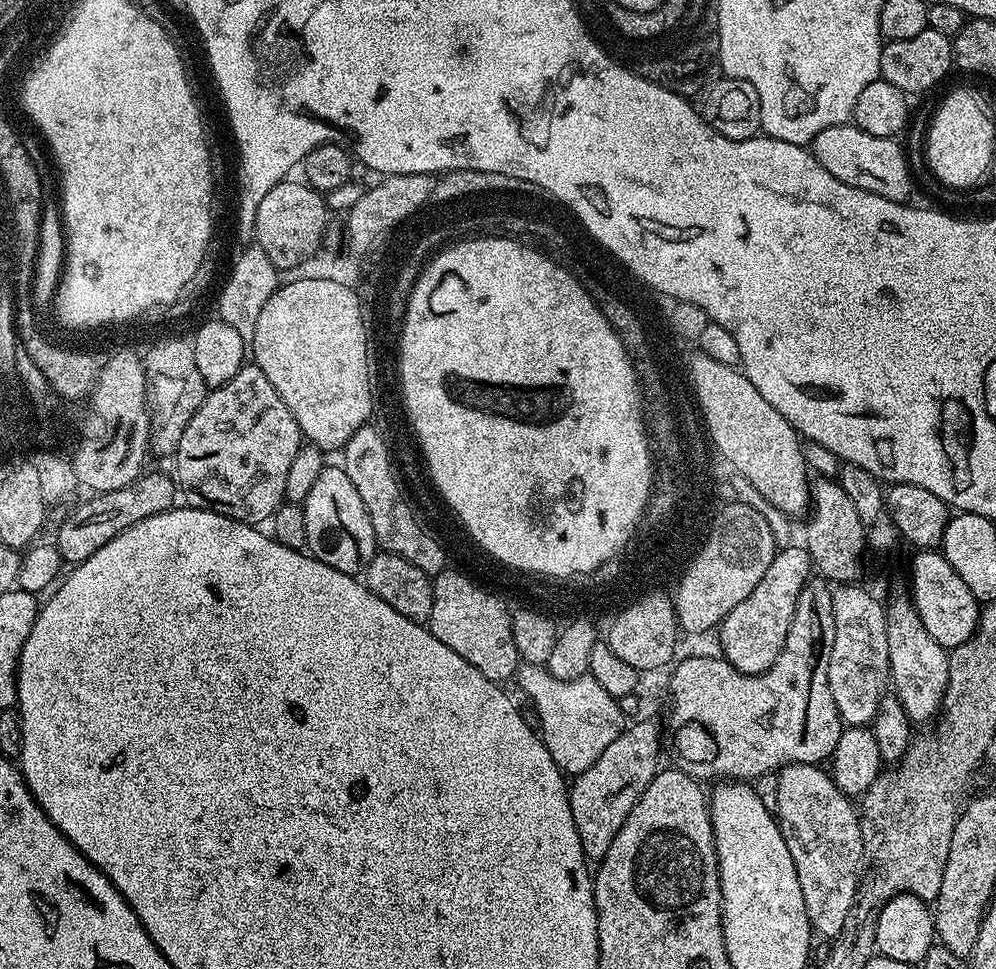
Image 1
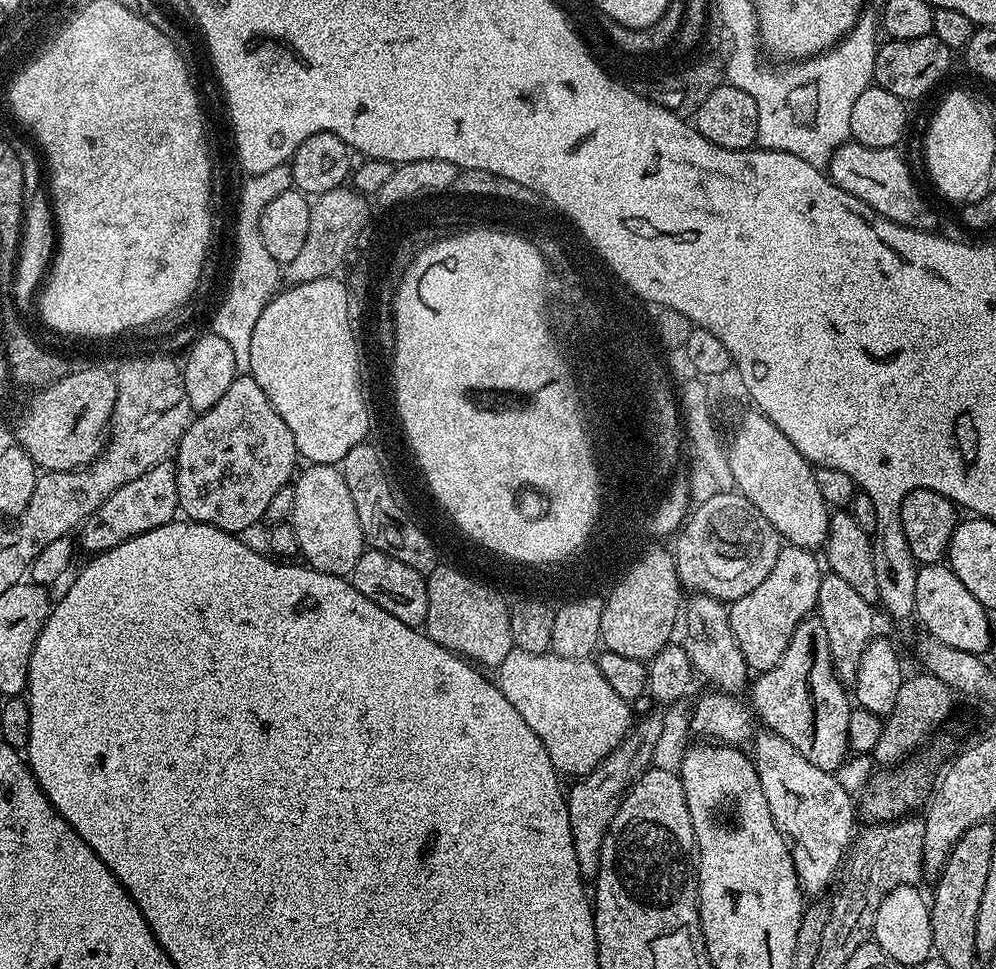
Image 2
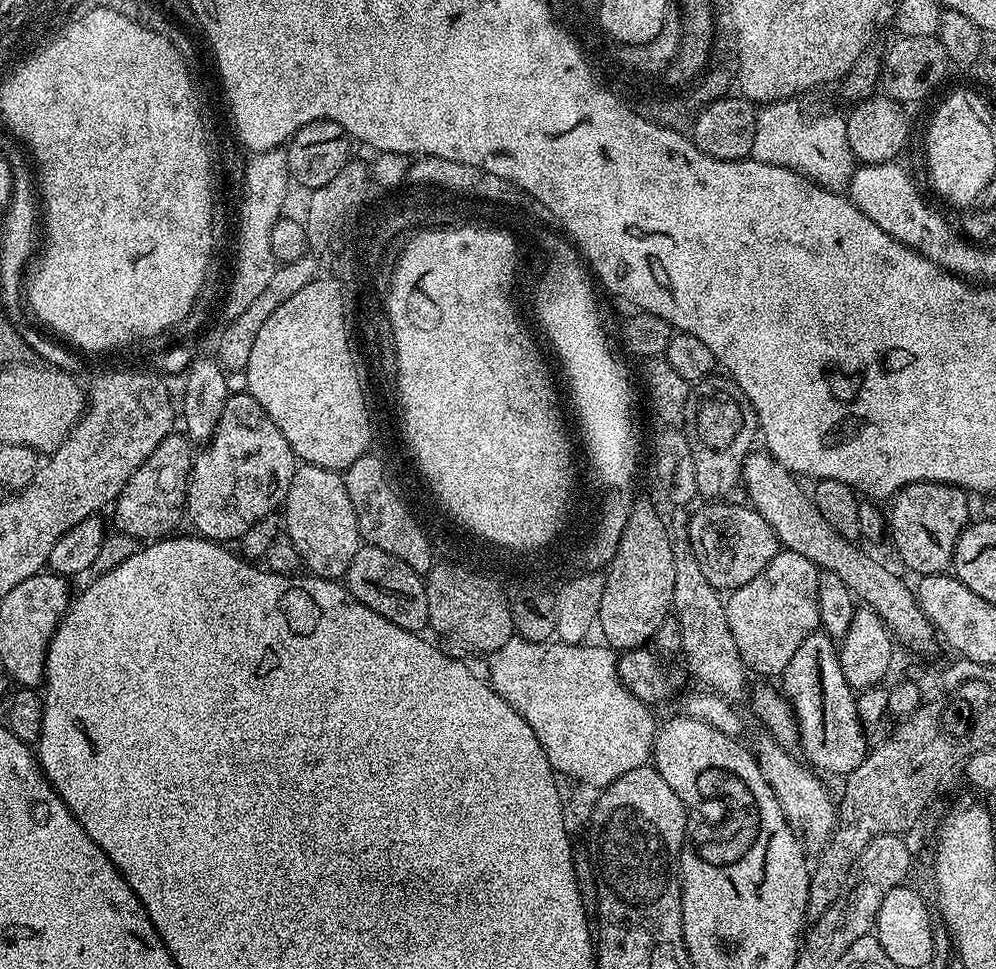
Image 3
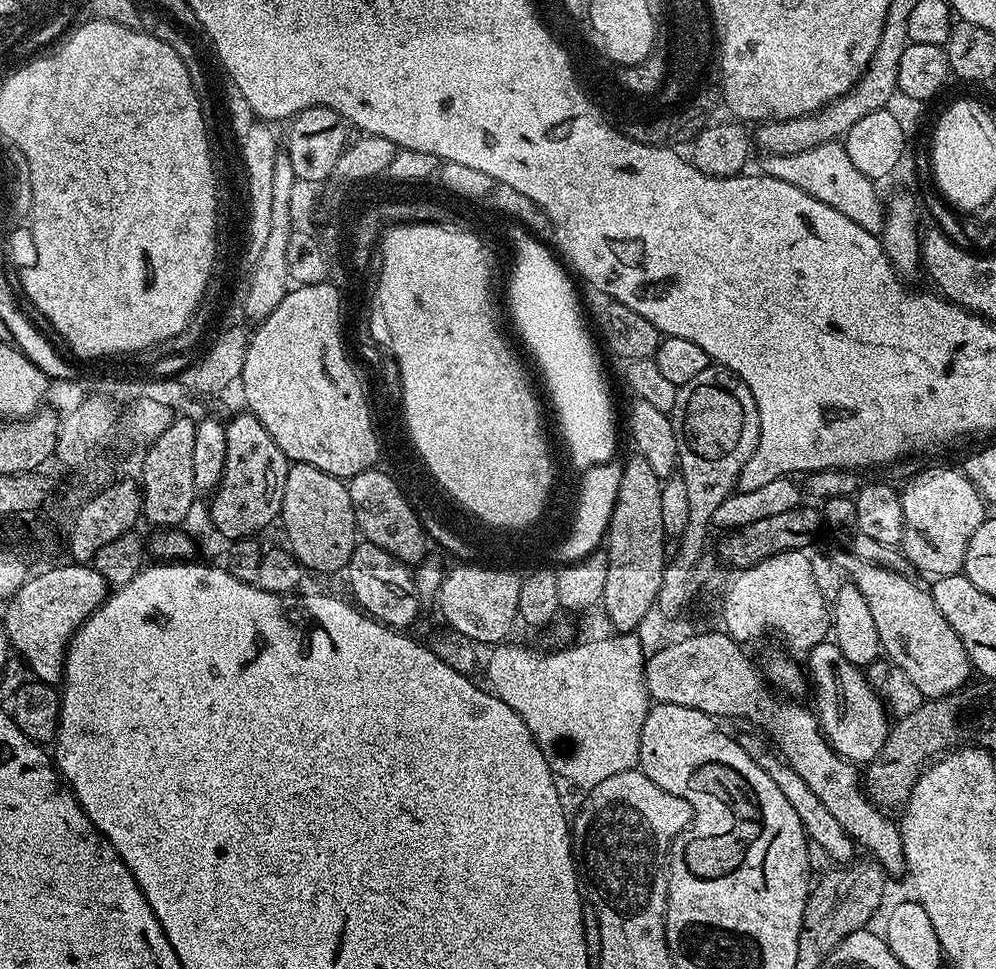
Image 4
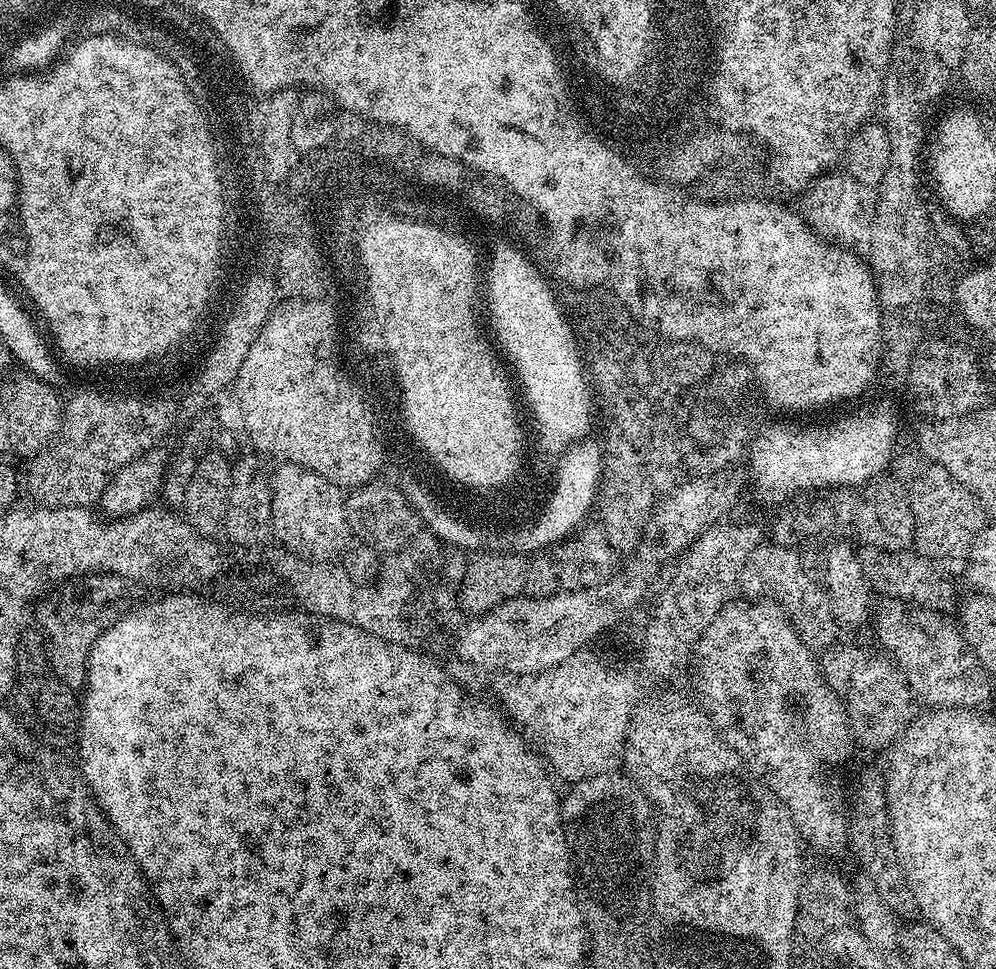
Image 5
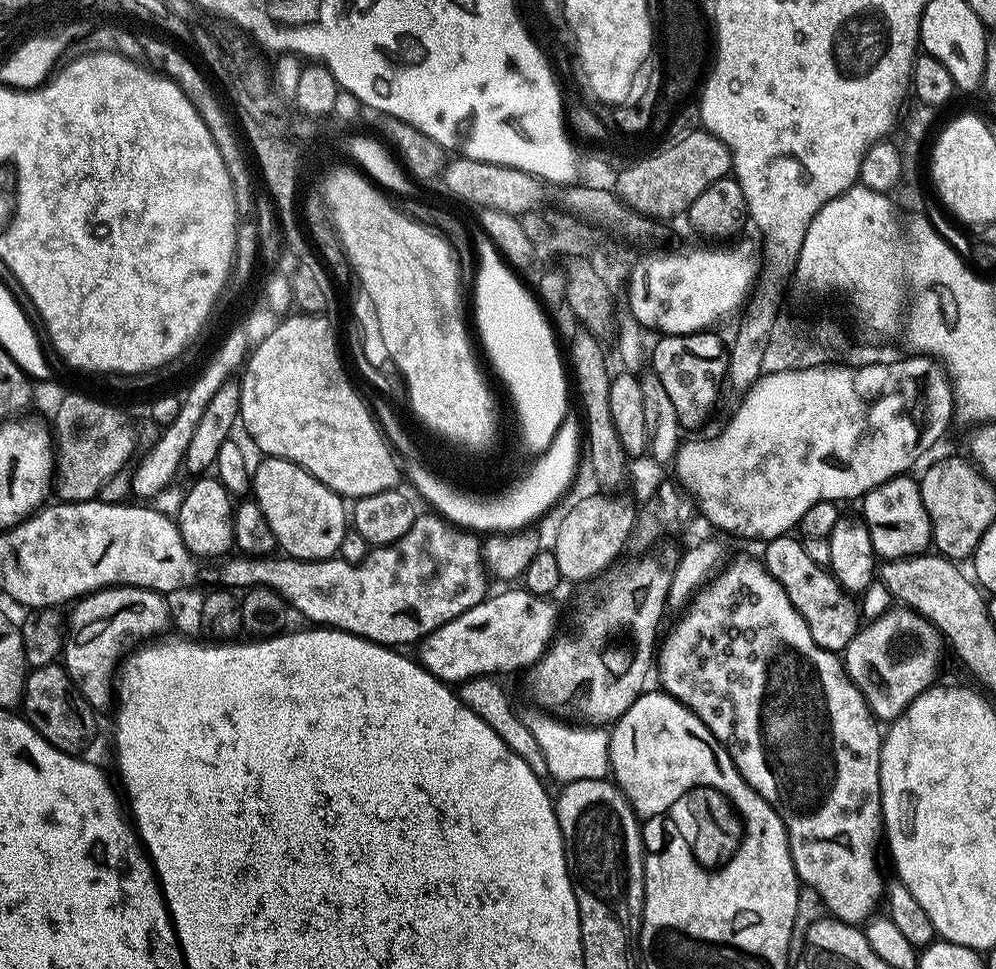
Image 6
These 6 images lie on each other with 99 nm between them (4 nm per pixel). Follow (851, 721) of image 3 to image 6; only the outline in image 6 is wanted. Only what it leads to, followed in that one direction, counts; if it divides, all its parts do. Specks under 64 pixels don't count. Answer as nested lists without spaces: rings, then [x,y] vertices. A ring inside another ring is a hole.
[[[903,606],[890,607],[888,612],[882,614],[877,620],[867,621],[860,631],[854,634],[854,638],[844,647],[842,653],[844,669],[848,671],[852,685],[864,695],[864,700],[868,703],[868,708],[877,721],[897,720],[906,710],[906,706],[910,706],[910,702],[914,702],[914,698],[918,698],[918,694],[933,687],[932,678],[935,676],[936,666],[940,662],[940,644],[942,645],[940,631],[925,616]]]

